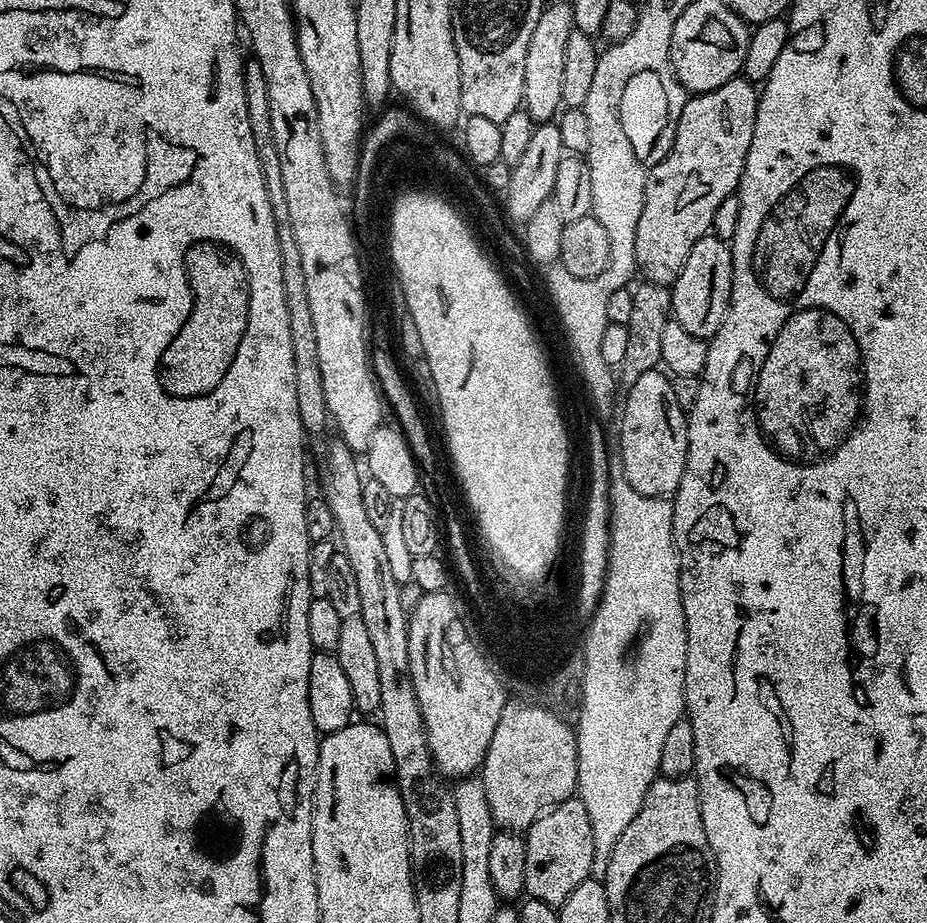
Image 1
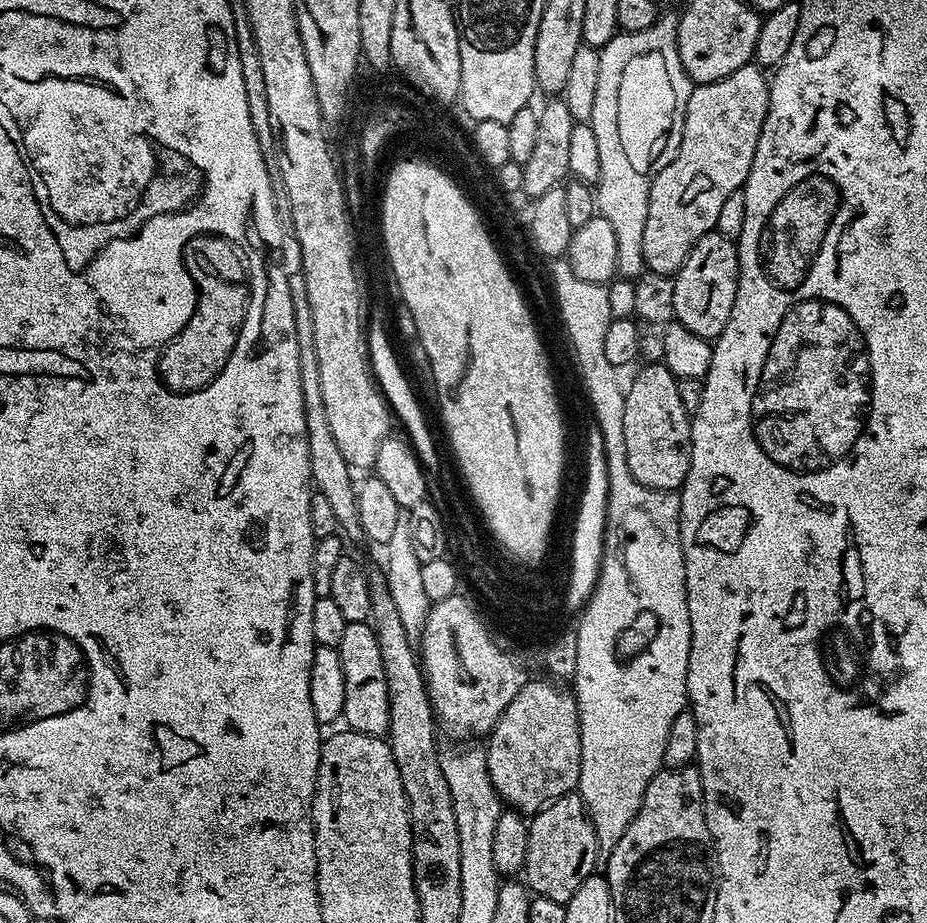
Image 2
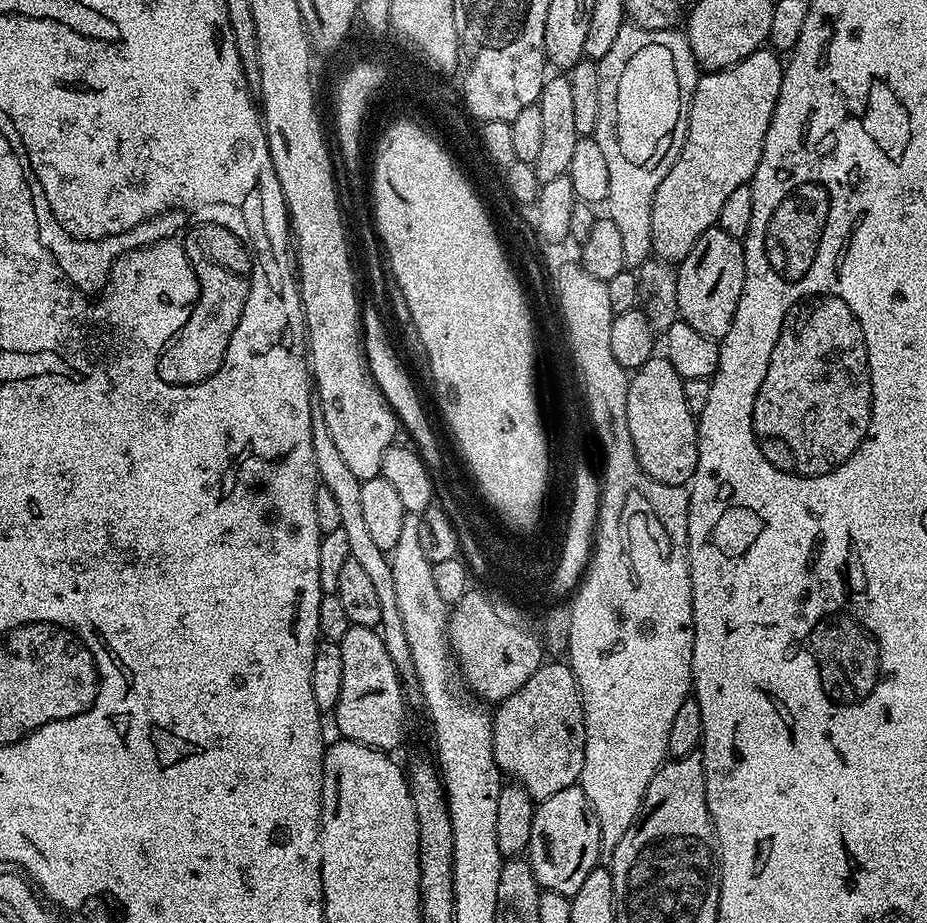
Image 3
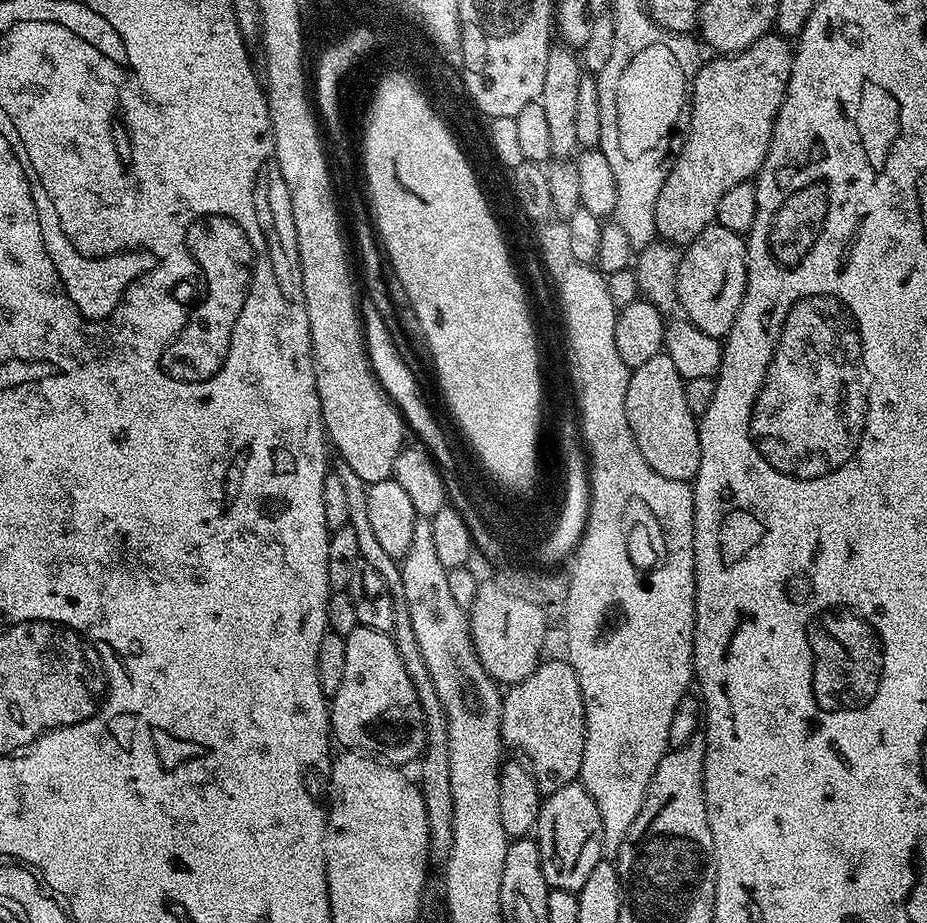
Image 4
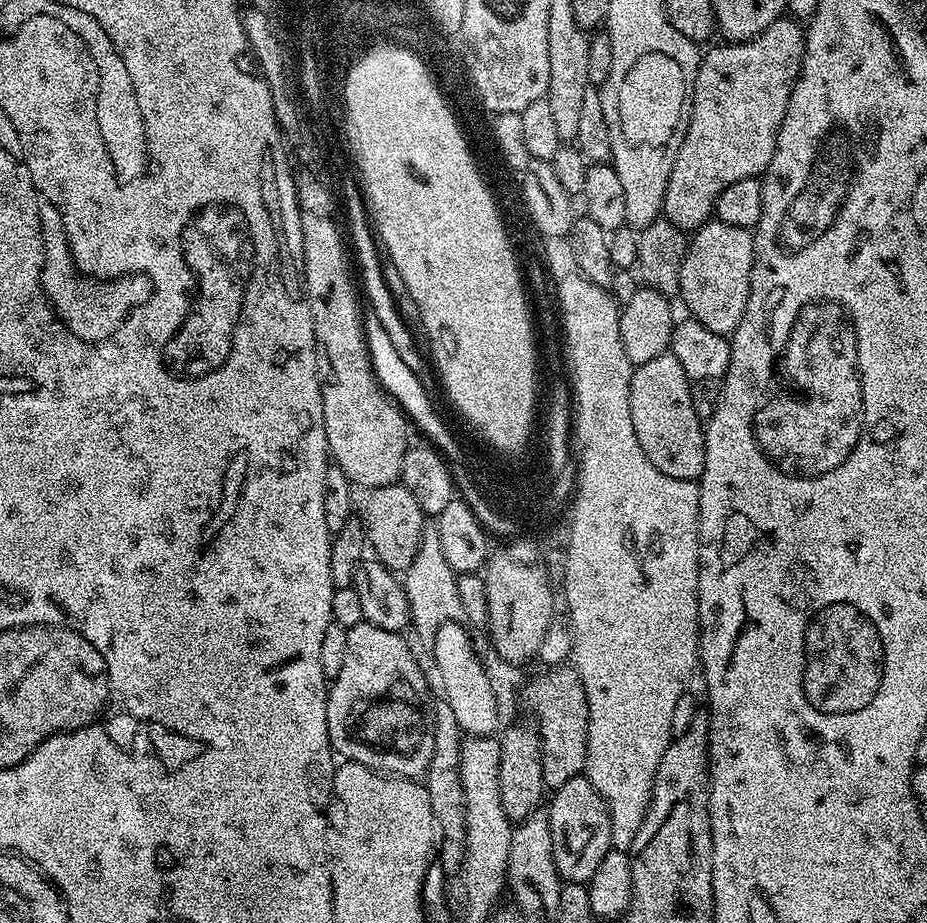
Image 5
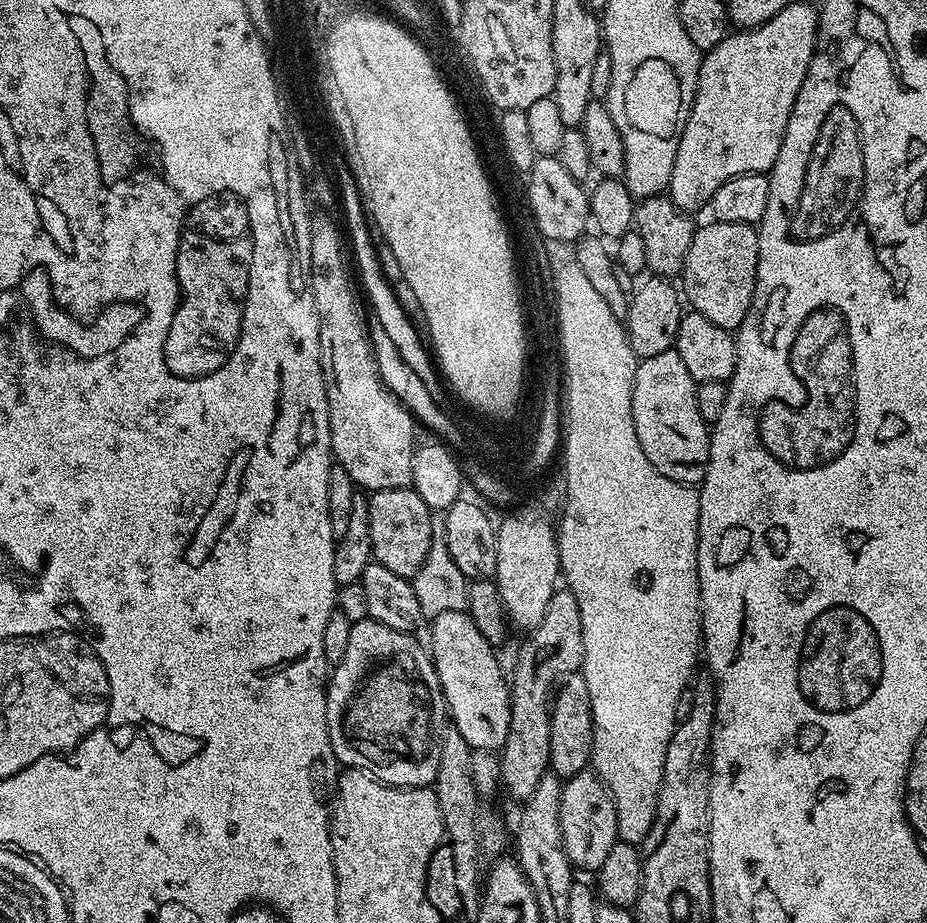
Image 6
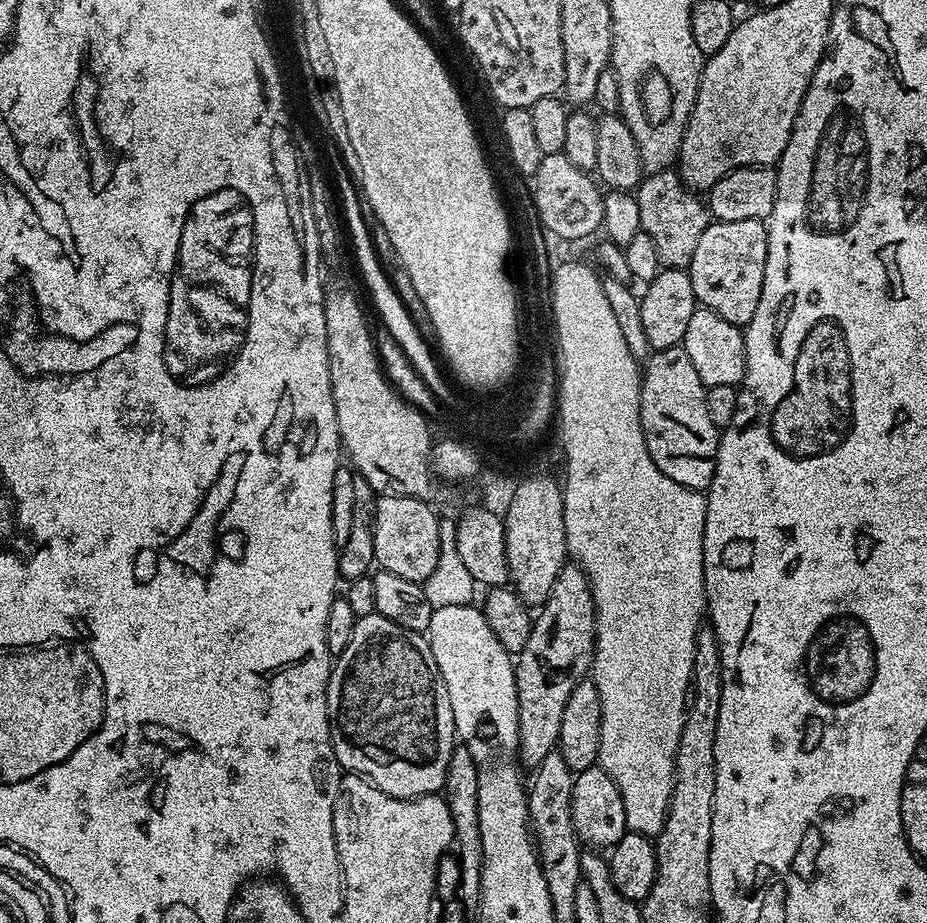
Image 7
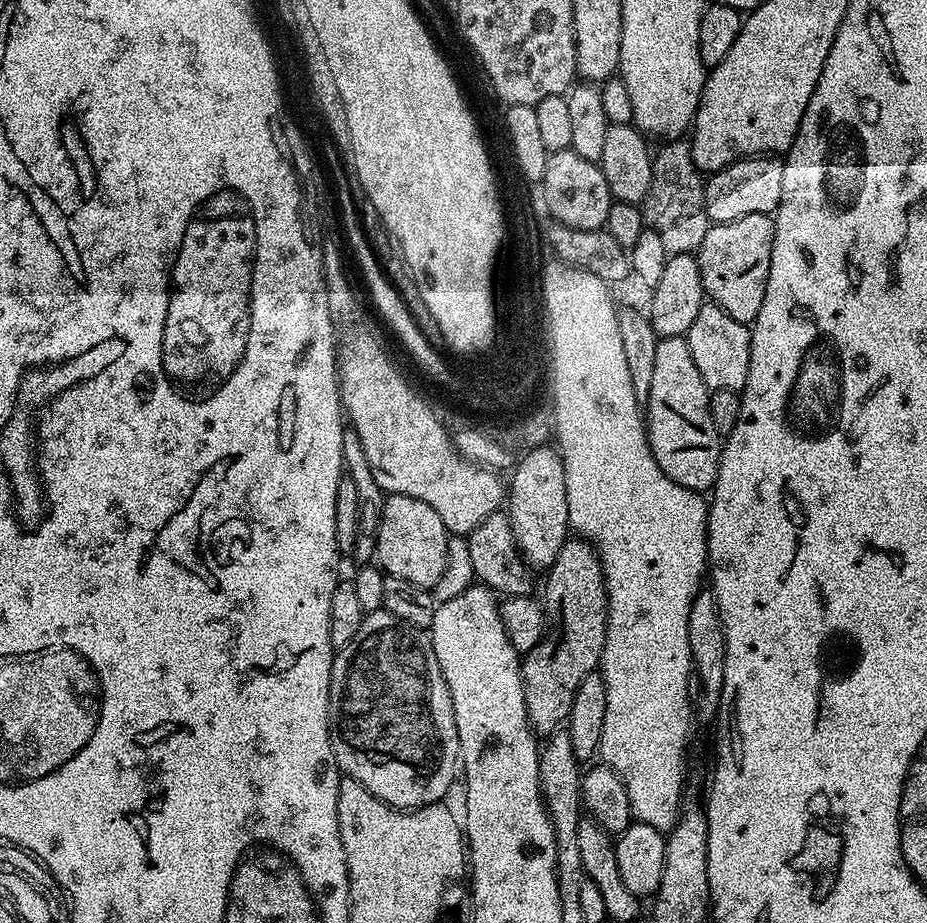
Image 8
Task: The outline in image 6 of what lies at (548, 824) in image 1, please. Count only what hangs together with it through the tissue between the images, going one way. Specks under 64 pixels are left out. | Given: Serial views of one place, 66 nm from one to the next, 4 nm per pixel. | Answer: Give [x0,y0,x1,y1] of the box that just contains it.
[560,770,618,873]

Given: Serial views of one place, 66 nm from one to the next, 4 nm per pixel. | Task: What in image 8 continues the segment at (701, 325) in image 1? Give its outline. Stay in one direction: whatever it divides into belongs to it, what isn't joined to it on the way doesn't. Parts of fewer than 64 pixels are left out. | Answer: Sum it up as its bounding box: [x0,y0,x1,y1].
[696,214,776,325]

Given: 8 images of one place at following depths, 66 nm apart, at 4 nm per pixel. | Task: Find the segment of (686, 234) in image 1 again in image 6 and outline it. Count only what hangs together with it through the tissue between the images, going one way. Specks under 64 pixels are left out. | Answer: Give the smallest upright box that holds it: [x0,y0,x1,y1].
[666,2,820,214]

